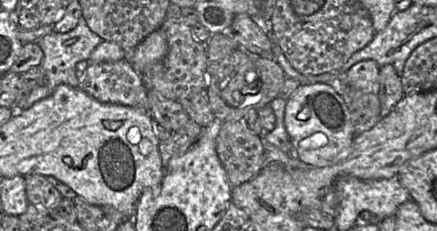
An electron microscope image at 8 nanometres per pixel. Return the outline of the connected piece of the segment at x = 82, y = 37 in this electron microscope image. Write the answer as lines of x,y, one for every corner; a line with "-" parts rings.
81,16
77,26
66,33
52,32
38,41
38,45
44,53
41,67
47,76
47,84
44,86
36,86
26,99
24,109
30,108
37,101
49,97
53,94
56,87
60,84
67,84
70,87
77,88
80,81
76,76
76,65
80,61
88,60
92,51
103,40
95,34
87,25
85,19

